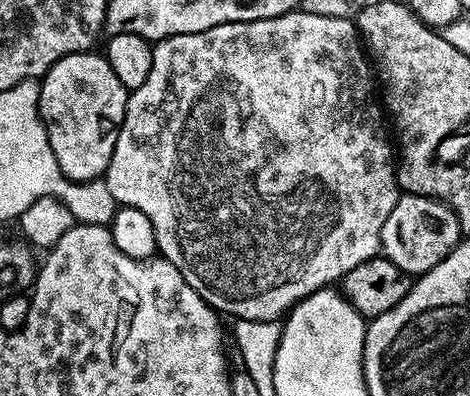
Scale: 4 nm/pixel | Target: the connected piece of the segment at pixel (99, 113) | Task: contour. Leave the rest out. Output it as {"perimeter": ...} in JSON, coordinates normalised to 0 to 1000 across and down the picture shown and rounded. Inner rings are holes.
{"perimeter":[[[217,131],[143,134],[83,205],[83,288],[104,341],[104,371],[130,422],[134,444],[162,462],[206,457],[226,439],[232,402],[240,402],[240,371],[249,371],[249,341],[262,318],[274,227],[249,199],[240,169],[232,169]]]}

